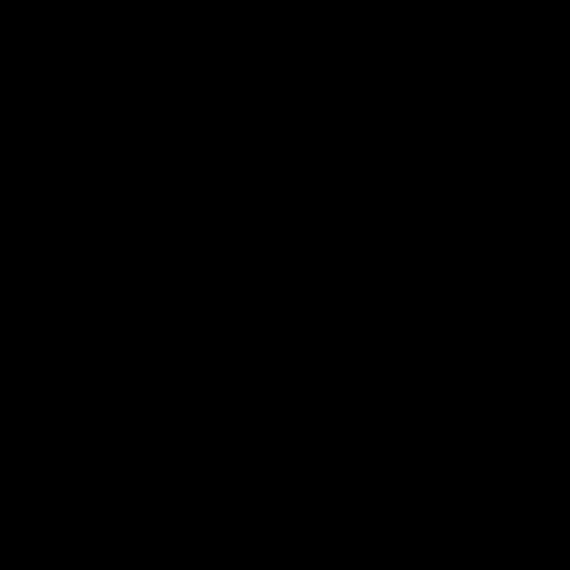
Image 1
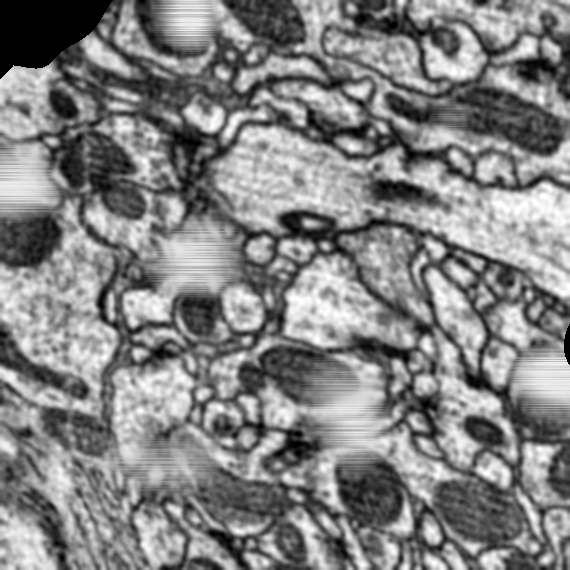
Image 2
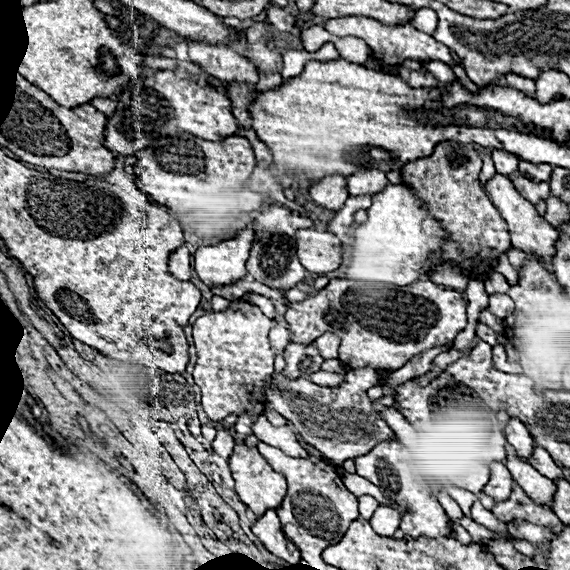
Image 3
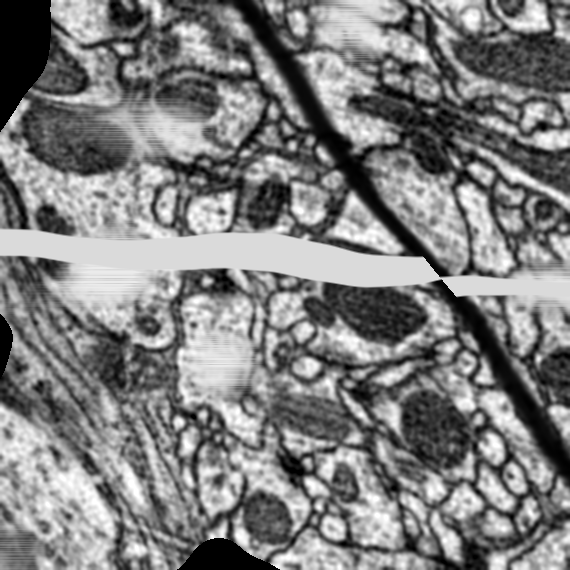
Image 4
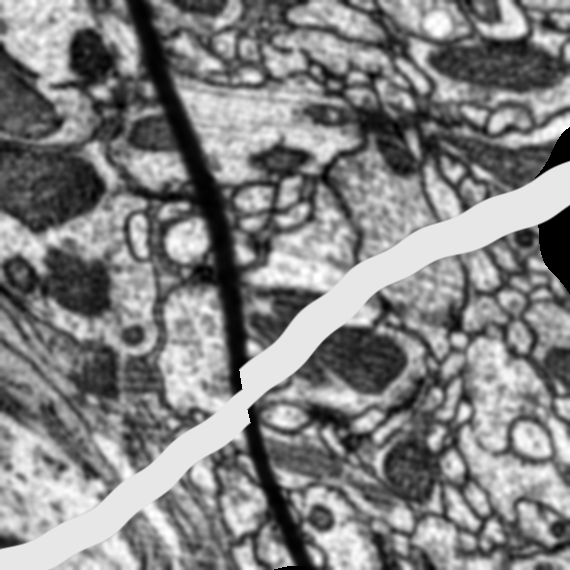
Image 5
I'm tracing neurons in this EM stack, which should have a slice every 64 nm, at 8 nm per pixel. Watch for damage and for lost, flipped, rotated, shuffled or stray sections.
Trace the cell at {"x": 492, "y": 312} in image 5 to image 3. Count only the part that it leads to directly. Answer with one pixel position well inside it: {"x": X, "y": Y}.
{"x": 517, "y": 258}

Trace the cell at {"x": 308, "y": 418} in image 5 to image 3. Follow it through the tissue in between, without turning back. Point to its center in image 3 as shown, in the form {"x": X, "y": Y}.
{"x": 328, "y": 379}

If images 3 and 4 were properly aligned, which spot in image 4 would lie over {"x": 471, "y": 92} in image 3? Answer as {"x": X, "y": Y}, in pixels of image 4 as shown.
{"x": 453, "y": 102}

